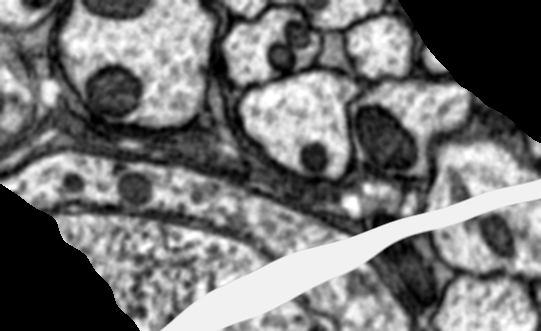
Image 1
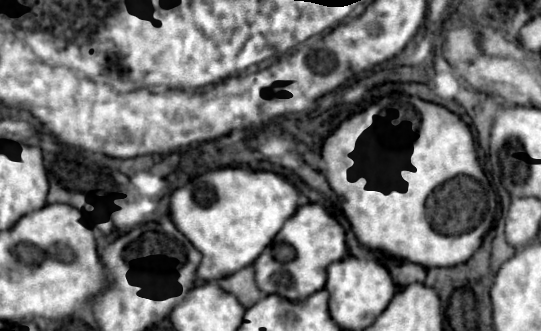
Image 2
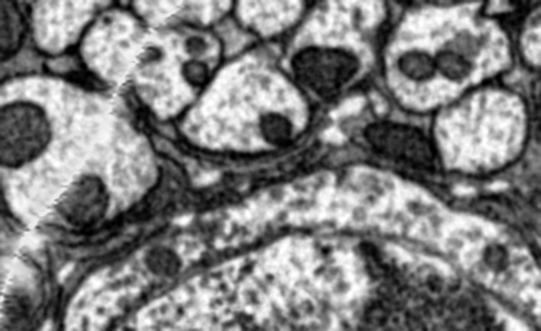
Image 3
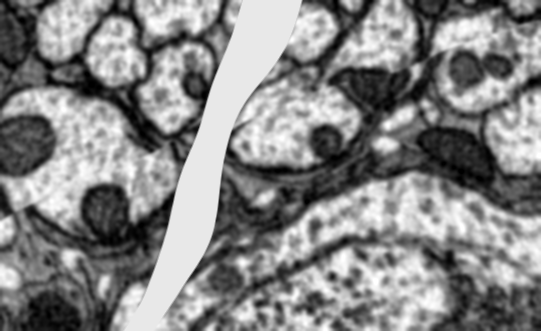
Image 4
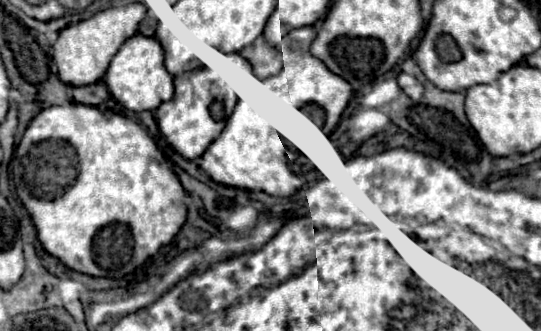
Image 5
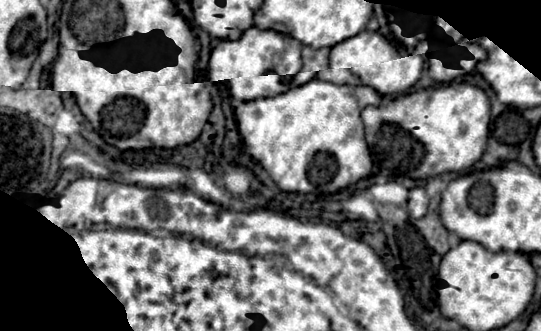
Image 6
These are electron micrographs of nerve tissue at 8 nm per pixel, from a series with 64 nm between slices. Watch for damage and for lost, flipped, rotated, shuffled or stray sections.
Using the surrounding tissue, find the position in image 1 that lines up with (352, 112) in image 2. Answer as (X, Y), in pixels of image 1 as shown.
(142, 132)

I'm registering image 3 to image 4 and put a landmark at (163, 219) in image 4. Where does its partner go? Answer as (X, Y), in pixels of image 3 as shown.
(140, 214)

